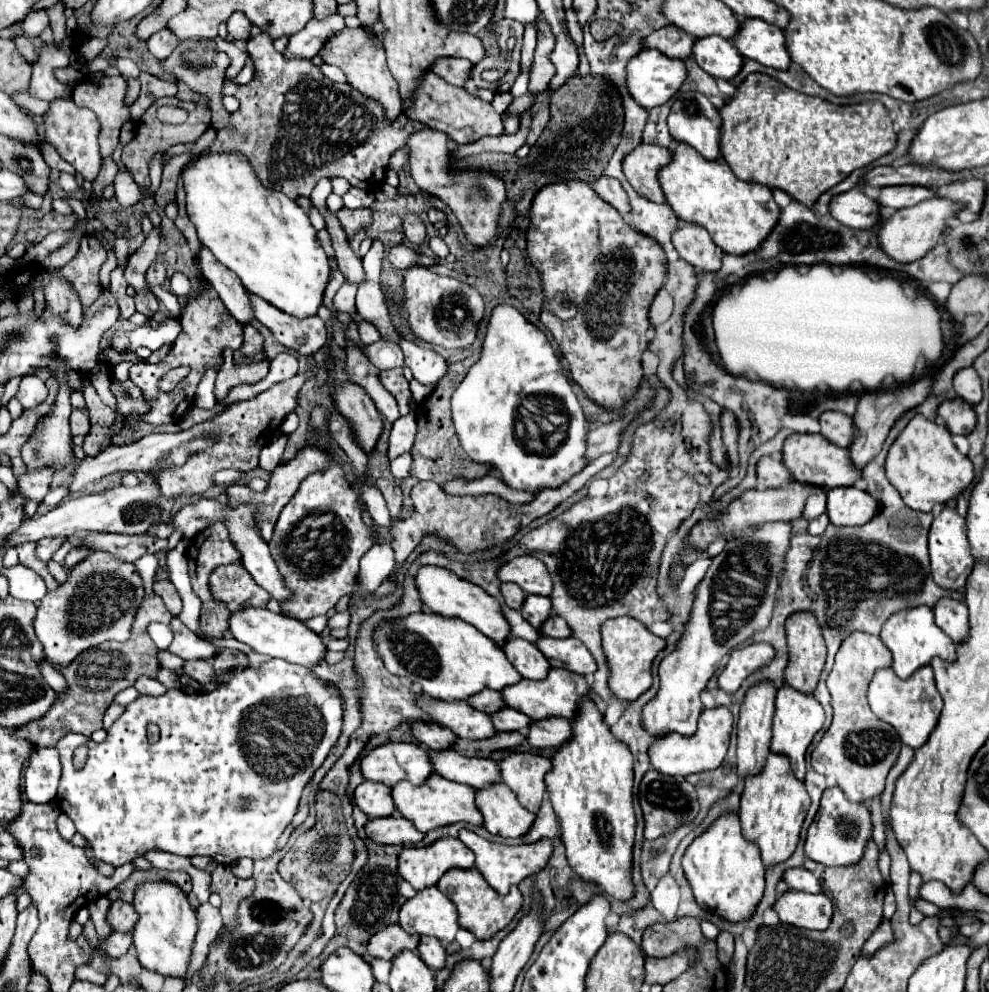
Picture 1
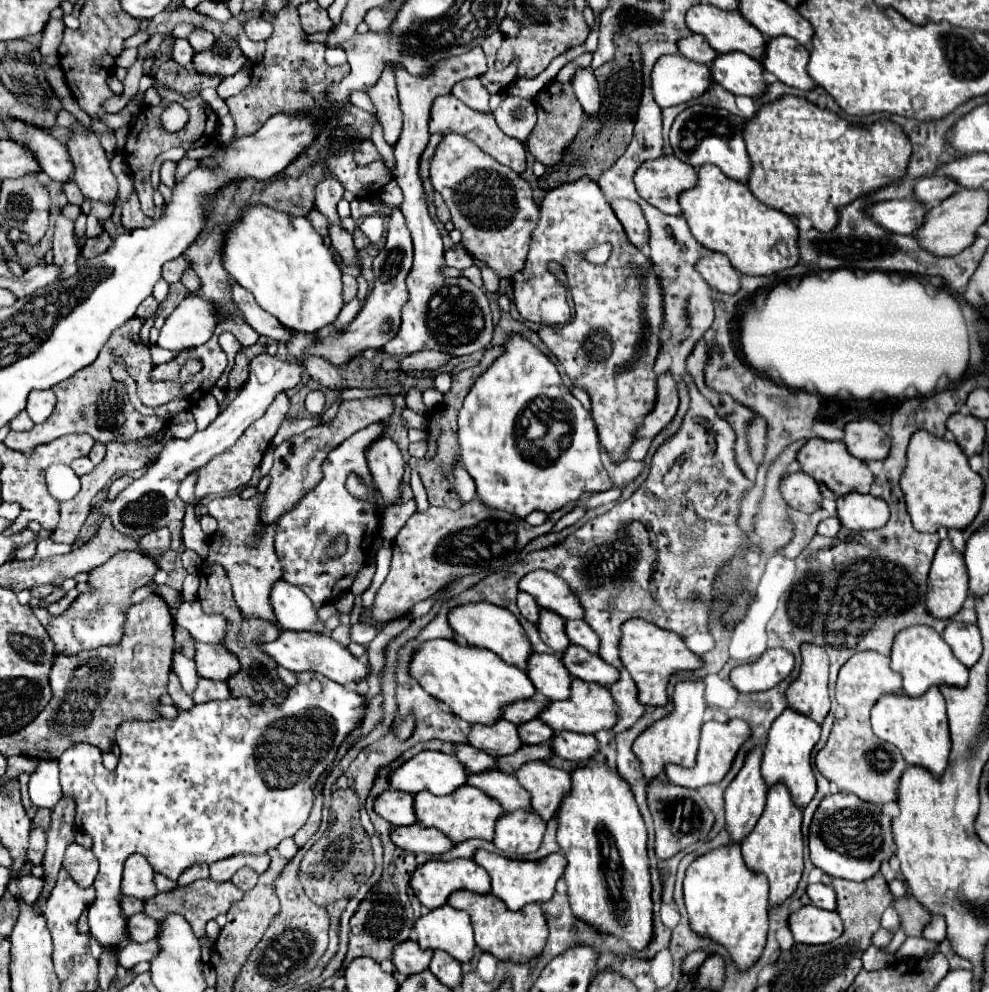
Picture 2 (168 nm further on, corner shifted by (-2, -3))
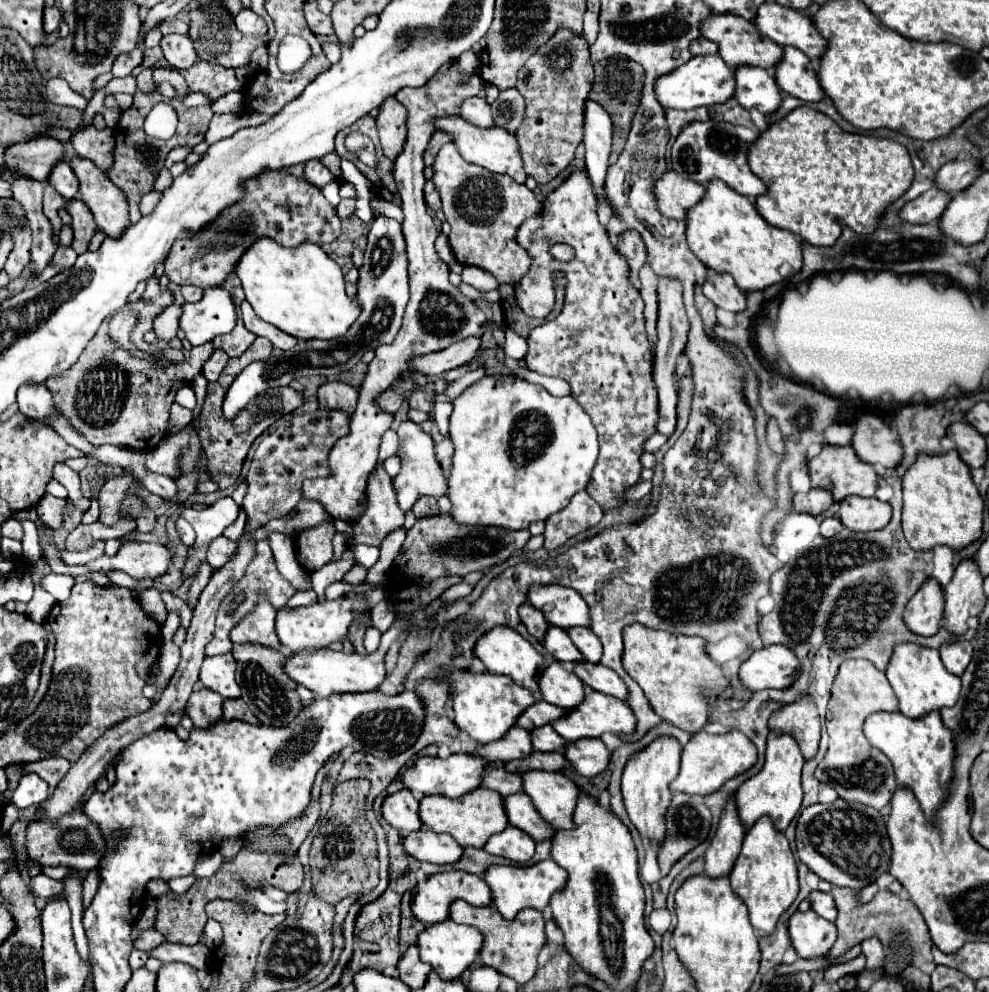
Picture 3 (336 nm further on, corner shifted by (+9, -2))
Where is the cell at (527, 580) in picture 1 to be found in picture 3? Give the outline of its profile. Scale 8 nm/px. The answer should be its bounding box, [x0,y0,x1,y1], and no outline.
[527,585,589,629]

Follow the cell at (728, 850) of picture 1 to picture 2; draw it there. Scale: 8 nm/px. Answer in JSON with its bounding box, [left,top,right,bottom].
[684,844,768,972]

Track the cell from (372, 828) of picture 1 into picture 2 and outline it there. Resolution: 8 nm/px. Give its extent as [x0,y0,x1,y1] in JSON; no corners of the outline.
[390,824,454,856]

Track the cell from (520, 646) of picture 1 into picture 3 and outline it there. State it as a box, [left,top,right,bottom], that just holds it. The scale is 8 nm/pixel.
[537,661,585,709]

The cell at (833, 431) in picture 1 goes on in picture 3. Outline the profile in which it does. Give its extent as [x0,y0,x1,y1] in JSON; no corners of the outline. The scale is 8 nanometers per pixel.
[851,415,901,467]

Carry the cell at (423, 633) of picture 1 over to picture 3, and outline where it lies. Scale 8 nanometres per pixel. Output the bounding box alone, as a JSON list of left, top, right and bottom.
[439,667,535,743]

